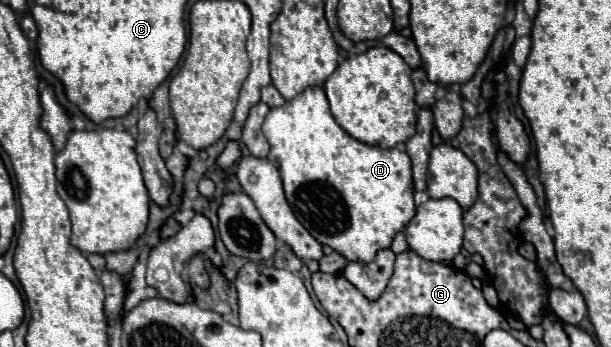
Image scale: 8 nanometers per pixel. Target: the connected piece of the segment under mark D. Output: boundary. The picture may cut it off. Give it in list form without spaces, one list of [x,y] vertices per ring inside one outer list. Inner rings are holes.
[[[307,87],[295,99],[285,101],[285,105],[273,107],[263,121],[263,135],[271,145],[269,159],[281,173],[285,197],[297,221],[321,245],[329,245],[333,251],[339,251],[347,261],[373,261],[377,251],[387,249],[393,241],[393,235],[401,231],[415,215],[409,155],[395,147],[379,149],[353,139],[333,119],[323,87]]]

